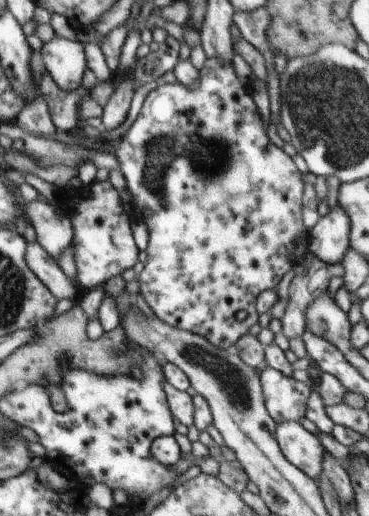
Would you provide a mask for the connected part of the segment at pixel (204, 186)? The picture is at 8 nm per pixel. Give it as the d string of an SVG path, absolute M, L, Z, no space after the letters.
M206 58L198 72L200 72L200 82L196 88L186 88L184 84L174 82L160 84L158 88L149 92L138 118L126 134L119 138L114 156L120 166L123 184L126 185L131 201L140 210L149 233L148 248L146 248L148 260L138 277L144 300L162 322L176 329L202 336L216 348L233 350L236 342L258 323L259 314L256 312L258 294L276 289L282 278L296 265L302 264L309 253L309 231L304 226L302 216L304 183L293 158L290 158L283 148L278 148L270 142L267 129L264 128L264 120L251 98L250 89L240 82L233 63L224 62L220 58Z

